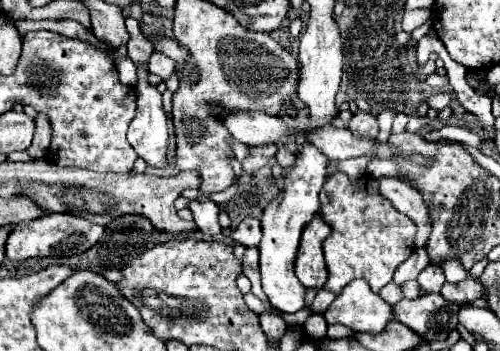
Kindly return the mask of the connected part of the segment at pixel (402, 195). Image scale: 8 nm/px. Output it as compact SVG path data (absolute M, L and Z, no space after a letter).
M380 178L380 190L382 196L386 196L396 210L406 214L418 228L416 232L416 246L422 248L428 242L430 236L430 214L426 210L426 202L422 194L416 188L410 188L408 184L400 182L398 178Z

